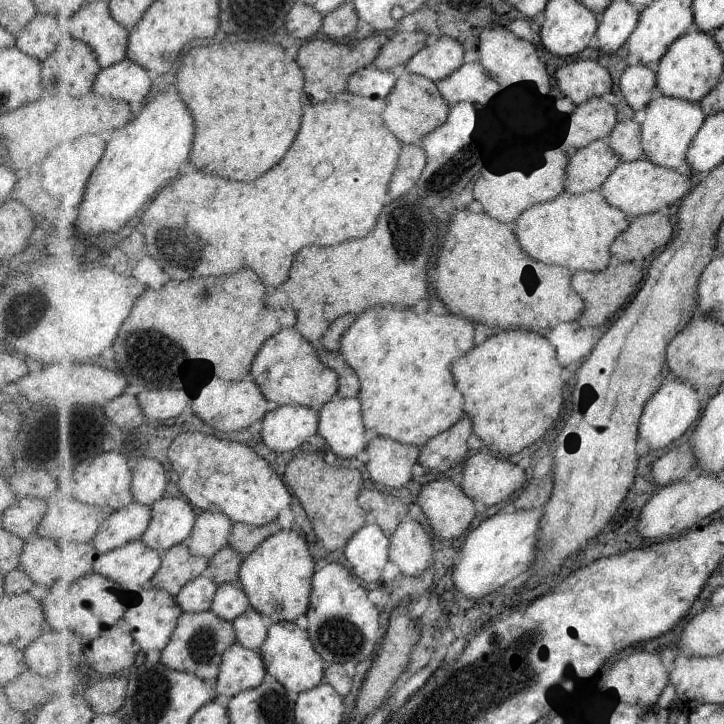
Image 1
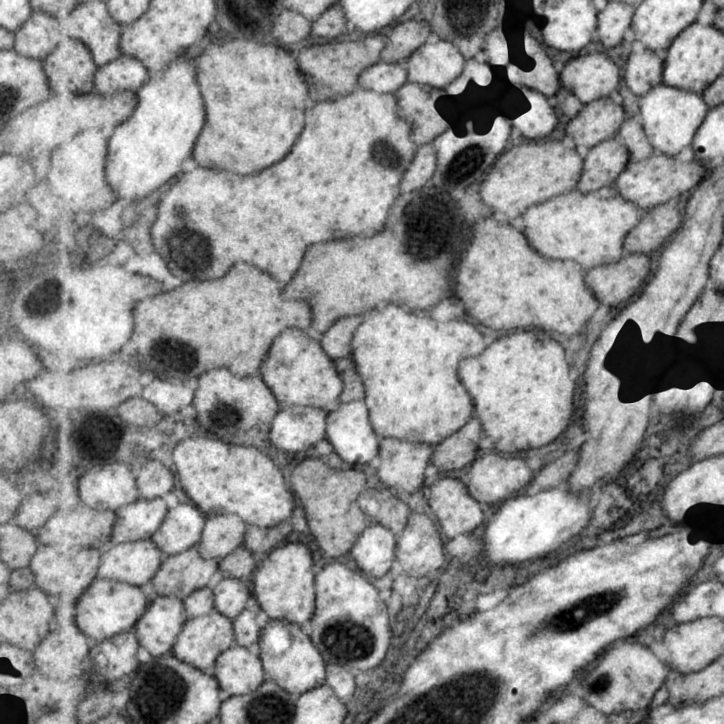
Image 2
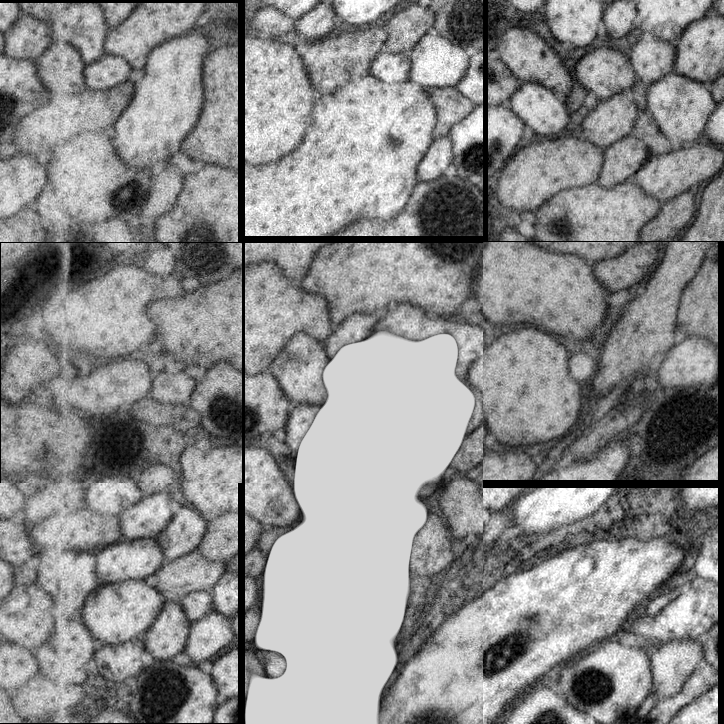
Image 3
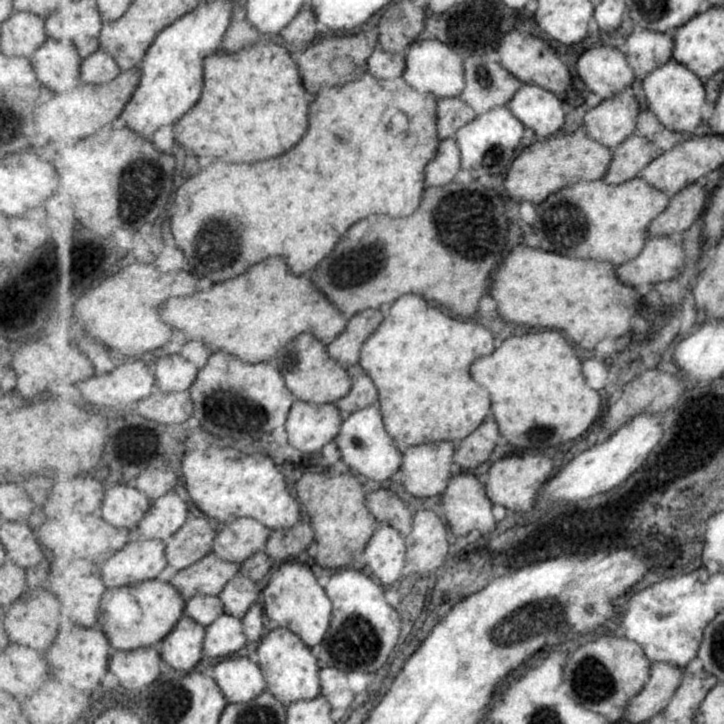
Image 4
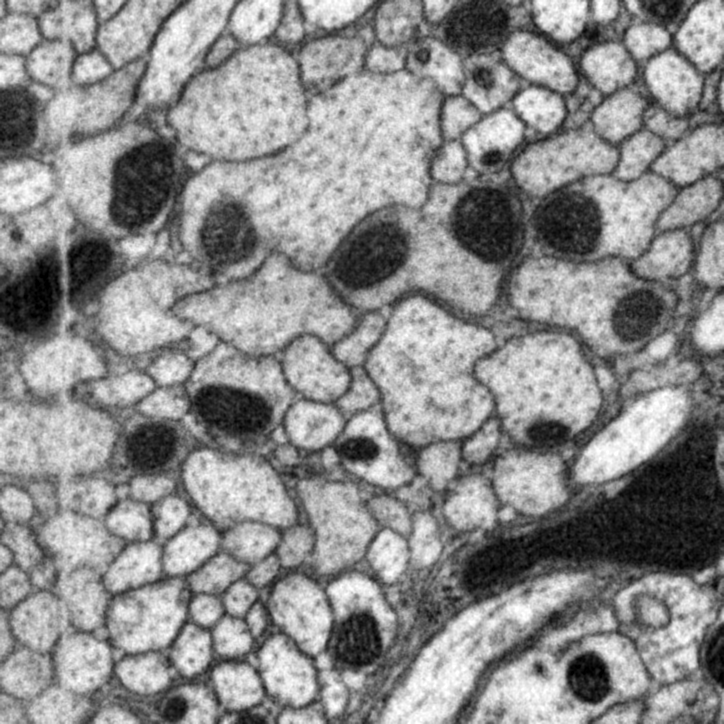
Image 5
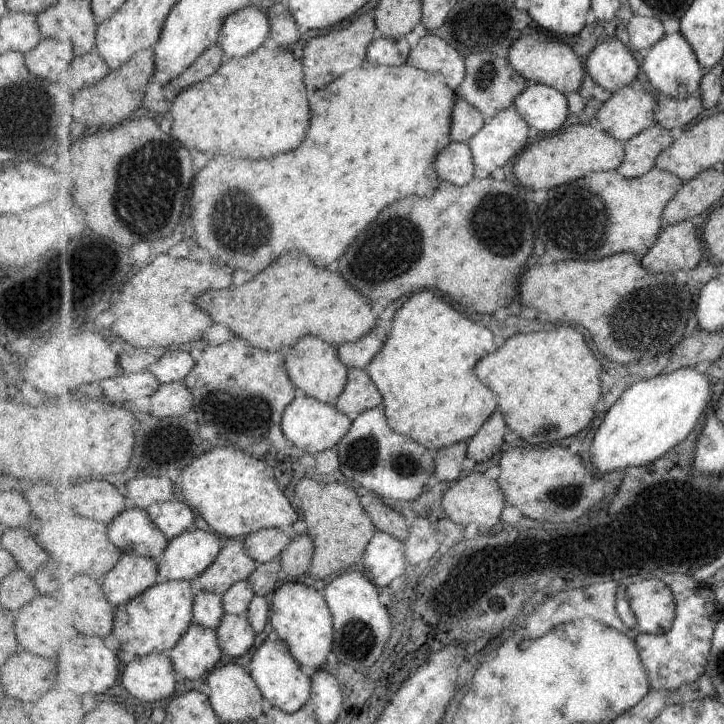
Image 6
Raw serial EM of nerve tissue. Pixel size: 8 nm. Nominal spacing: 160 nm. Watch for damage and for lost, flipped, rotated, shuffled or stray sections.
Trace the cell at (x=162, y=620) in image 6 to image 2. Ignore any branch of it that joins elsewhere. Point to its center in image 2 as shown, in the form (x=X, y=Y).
(x=108, y=608)

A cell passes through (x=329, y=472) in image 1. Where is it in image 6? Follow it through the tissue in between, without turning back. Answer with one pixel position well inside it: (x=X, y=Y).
(x=337, y=520)

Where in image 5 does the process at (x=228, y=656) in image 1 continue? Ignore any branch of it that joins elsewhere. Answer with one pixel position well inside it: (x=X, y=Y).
(x=241, y=687)

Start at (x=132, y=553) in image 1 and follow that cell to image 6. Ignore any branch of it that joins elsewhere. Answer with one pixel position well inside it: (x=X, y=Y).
(x=134, y=575)

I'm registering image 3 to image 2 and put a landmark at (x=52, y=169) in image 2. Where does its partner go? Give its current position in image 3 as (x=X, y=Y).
(x=48, y=172)

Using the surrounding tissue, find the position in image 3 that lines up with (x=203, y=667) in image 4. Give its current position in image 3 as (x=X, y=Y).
(x=199, y=665)

